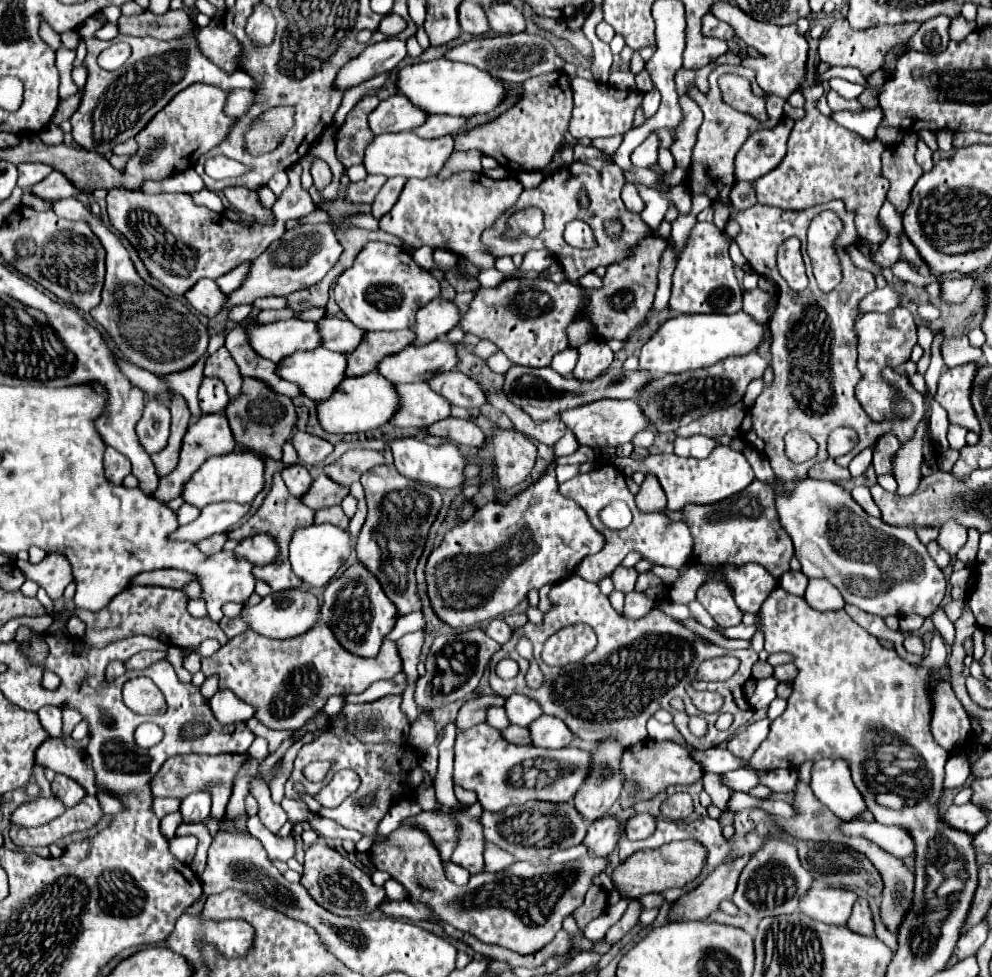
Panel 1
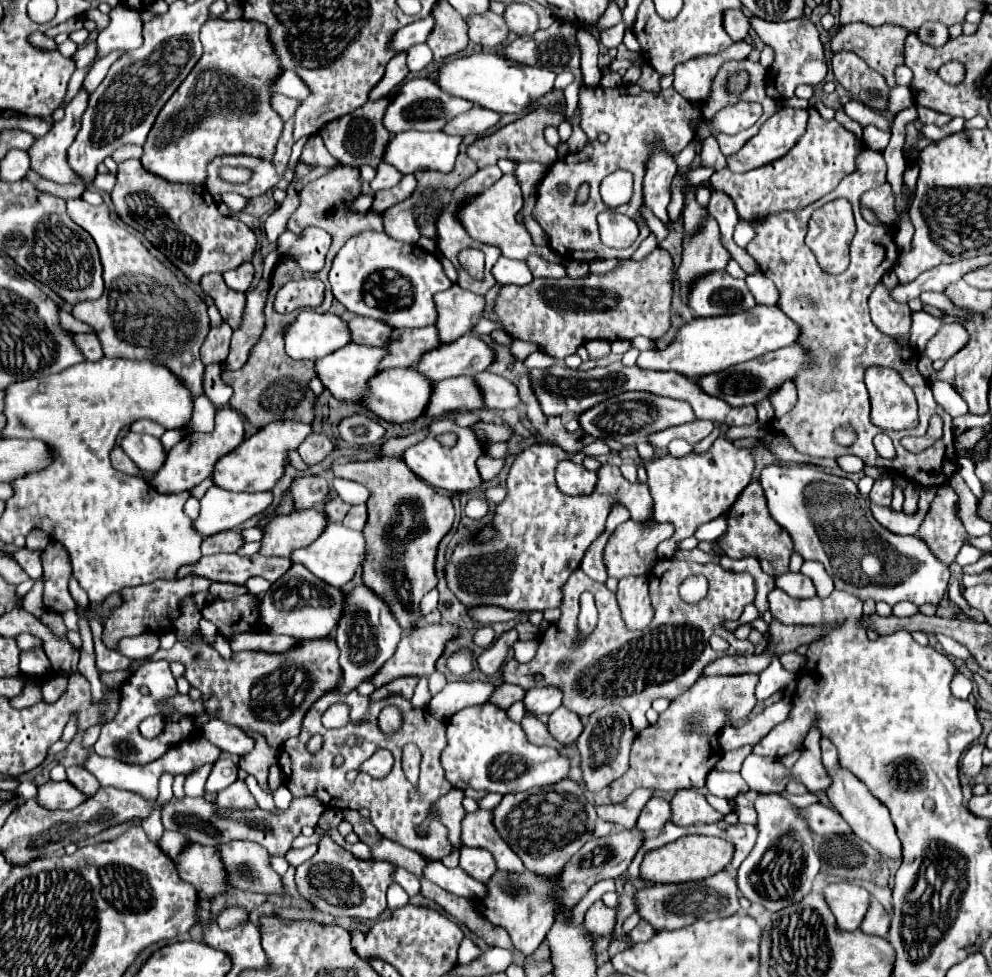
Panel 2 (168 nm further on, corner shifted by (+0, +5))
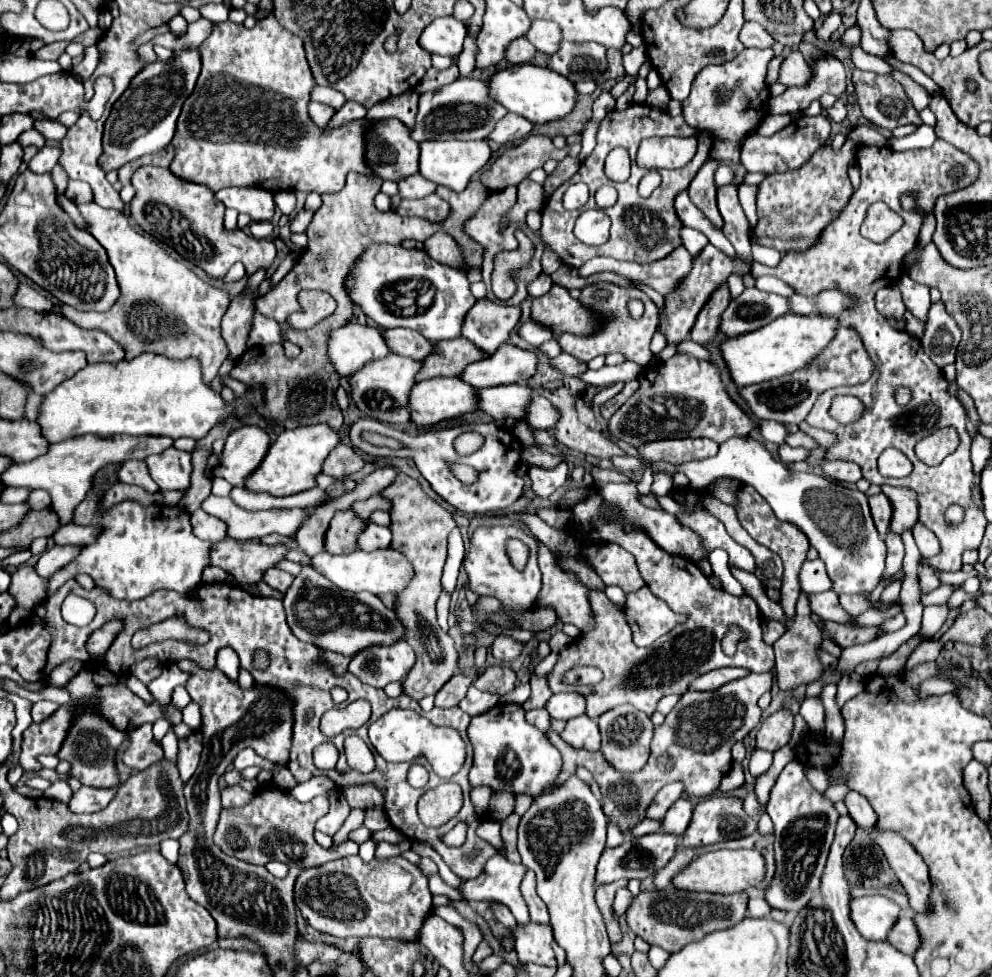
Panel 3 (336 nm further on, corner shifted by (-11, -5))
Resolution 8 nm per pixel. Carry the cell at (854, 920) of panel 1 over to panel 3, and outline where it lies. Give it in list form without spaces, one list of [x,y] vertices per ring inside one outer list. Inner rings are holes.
[[[899,916],[897,922],[893,924],[893,928],[889,930],[887,942],[893,944],[903,954],[913,956],[915,954],[915,948],[919,948],[919,934],[915,932],[913,920],[907,918],[907,916]]]

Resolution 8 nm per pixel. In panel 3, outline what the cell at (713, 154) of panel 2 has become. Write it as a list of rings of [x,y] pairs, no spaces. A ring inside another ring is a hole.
[[[747,48],[735,60],[706,66],[695,76],[691,94],[687,96],[687,100],[683,100],[683,116],[687,124],[691,124],[693,128],[705,128],[711,132],[713,136],[711,154],[715,160],[741,164],[739,148],[743,136],[751,132],[751,128],[757,128],[757,124],[767,114],[769,88],[765,84],[765,74],[771,58],[773,58],[771,48],[769,50]]]

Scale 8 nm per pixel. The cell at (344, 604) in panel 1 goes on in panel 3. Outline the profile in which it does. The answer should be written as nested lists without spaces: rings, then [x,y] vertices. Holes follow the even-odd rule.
[[[399,640],[391,646],[371,646],[357,652],[349,662],[349,672],[363,684],[383,688],[389,682],[403,680],[413,662],[413,648],[405,640]]]

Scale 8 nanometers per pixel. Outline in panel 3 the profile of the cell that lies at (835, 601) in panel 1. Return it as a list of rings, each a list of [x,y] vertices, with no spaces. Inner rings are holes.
[[[817,558],[813,562],[805,562],[801,568],[801,588],[807,594],[817,594],[817,592],[827,592],[833,586],[833,580],[825,572],[825,564]]]

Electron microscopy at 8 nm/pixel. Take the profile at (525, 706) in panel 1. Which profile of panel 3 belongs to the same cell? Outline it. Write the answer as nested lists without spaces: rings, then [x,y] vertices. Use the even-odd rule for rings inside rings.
[[[563,692],[563,694],[553,694],[549,700],[547,700],[547,706],[545,710],[549,712],[549,716],[553,720],[571,720],[579,714],[585,714],[585,700],[581,694],[575,694],[575,692]]]

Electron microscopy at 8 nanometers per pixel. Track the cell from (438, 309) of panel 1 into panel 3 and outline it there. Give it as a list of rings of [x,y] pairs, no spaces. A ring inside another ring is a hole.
[[[487,298],[475,302],[463,320],[461,334],[471,340],[485,354],[495,352],[503,342],[507,342],[509,332],[517,326],[521,308],[495,304]]]

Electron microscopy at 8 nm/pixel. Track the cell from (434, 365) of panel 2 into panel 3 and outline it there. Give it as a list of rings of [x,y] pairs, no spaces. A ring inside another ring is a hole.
[[[503,344],[501,348],[497,348],[495,354],[471,362],[457,378],[471,384],[473,388],[499,386],[527,380],[535,374],[535,368],[537,368],[535,352]]]

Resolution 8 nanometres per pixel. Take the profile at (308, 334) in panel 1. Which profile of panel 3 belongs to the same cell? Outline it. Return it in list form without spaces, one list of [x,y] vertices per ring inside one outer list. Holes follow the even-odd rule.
[[[345,324],[329,332],[327,358],[341,378],[357,372],[365,362],[389,354],[381,332],[367,324]]]

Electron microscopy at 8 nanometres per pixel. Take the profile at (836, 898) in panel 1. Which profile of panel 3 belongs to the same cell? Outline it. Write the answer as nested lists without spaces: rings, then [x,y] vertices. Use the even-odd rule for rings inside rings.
[[[863,896],[851,900],[851,920],[865,940],[885,940],[897,914],[899,906],[885,896]]]

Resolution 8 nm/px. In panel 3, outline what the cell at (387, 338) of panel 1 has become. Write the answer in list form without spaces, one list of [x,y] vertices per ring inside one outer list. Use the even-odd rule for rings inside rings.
[[[467,338],[441,340],[435,348],[421,360],[421,370],[417,372],[417,380],[429,380],[435,376],[457,376],[467,364],[481,360],[485,354],[479,352]]]

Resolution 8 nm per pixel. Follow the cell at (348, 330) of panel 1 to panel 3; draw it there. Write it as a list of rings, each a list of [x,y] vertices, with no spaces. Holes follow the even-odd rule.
[[[393,328],[393,330],[381,330],[381,334],[385,338],[389,352],[409,356],[409,358],[415,358],[415,360],[421,360],[423,356],[427,356],[433,348],[433,344],[429,340],[425,340],[415,330]]]

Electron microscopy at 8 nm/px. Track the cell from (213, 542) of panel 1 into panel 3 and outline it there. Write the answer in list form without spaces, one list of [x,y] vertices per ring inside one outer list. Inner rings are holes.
[[[223,538],[211,548],[211,566],[219,566],[245,588],[259,582],[259,576],[285,556],[285,546],[265,546],[259,540],[237,542]]]

